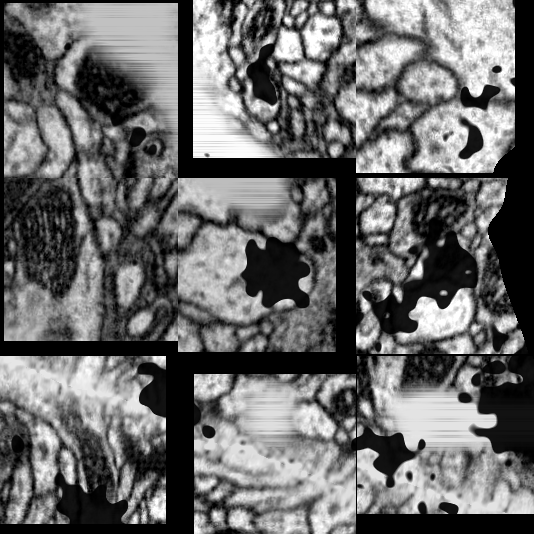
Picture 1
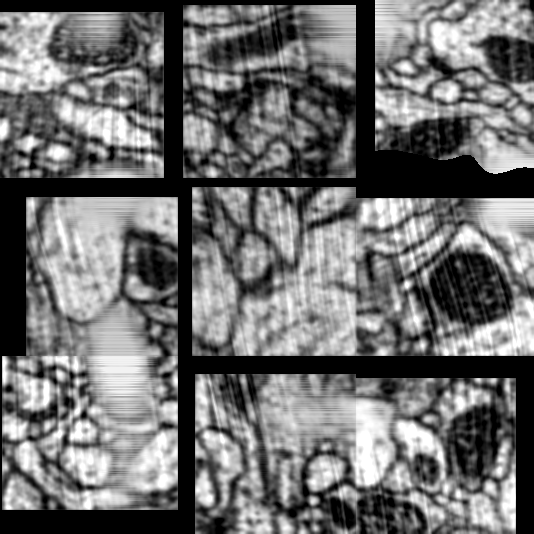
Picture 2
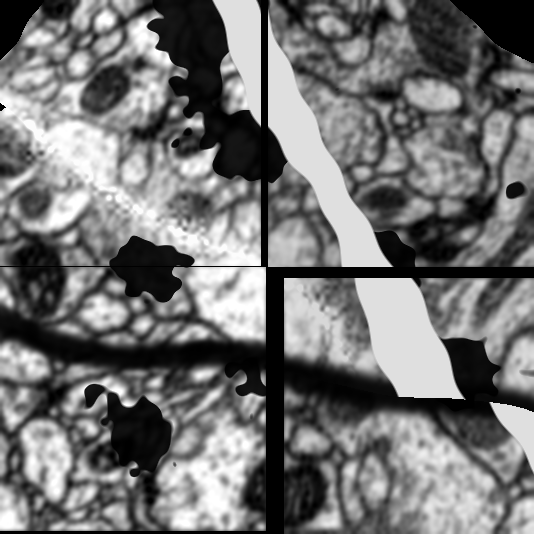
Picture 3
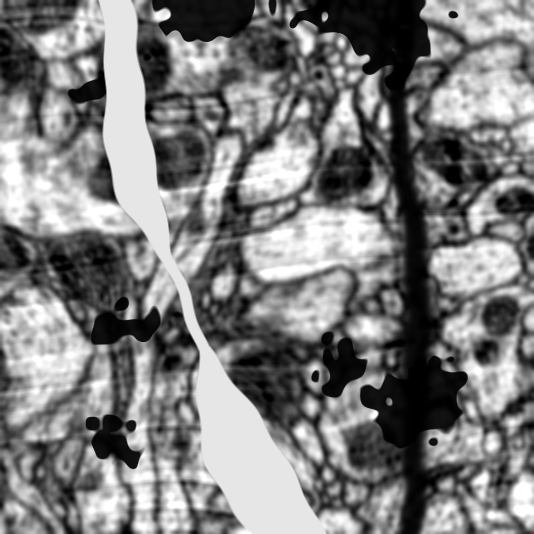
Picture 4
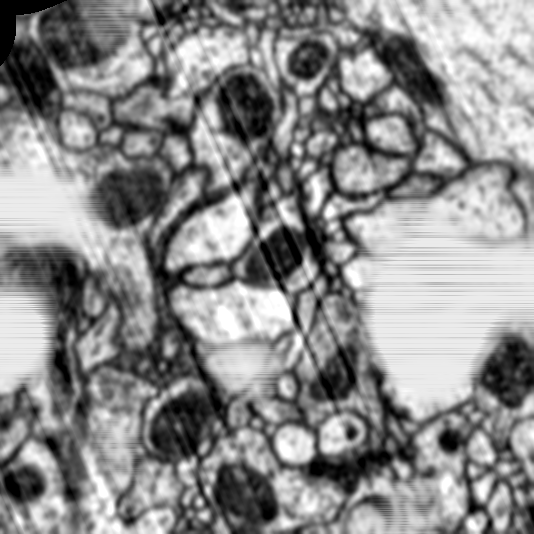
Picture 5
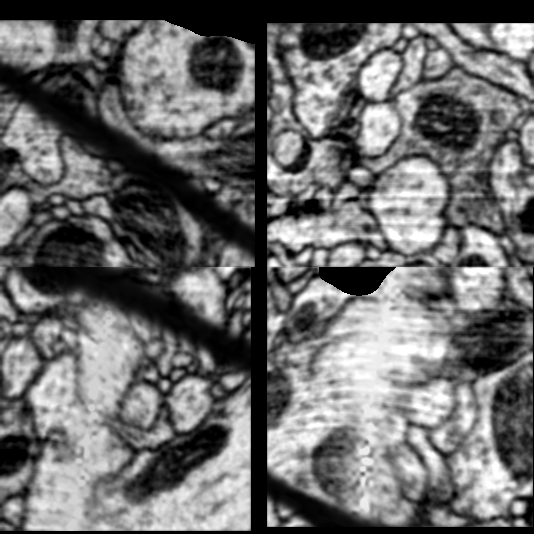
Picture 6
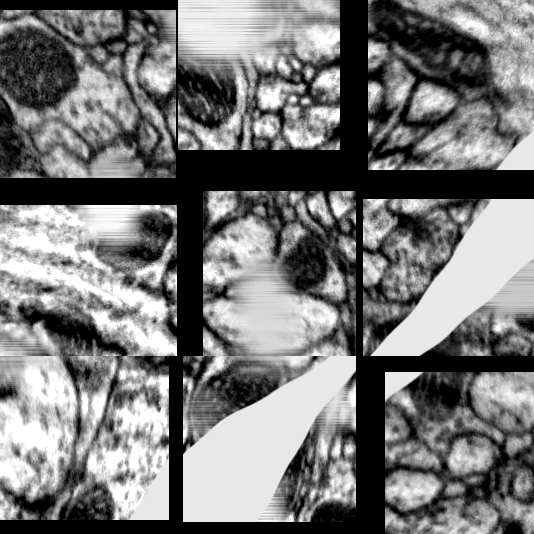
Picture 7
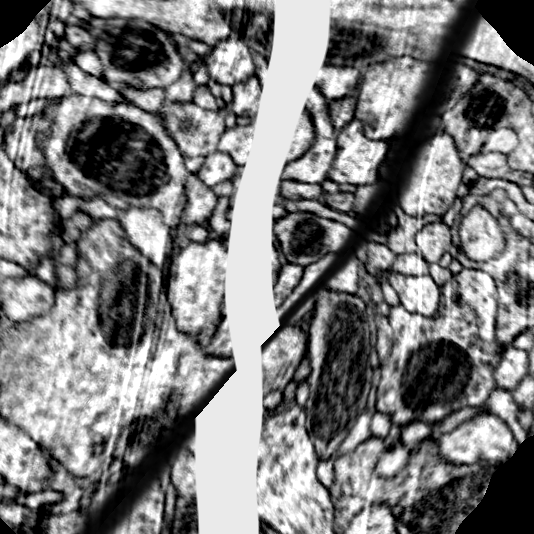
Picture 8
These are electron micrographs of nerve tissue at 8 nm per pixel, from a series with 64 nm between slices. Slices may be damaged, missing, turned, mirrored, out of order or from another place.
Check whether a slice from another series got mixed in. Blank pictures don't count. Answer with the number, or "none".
none

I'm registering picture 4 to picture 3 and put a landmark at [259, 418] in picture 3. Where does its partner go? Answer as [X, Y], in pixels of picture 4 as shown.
[219, 105]

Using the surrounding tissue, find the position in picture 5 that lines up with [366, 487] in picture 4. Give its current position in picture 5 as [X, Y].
[232, 520]

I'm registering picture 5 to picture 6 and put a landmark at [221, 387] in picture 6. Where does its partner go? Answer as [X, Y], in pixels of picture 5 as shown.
[353, 48]

